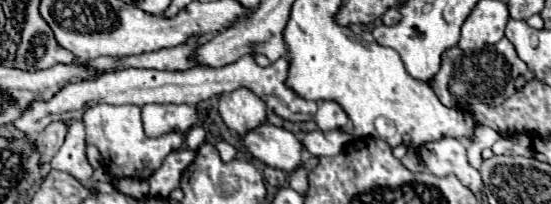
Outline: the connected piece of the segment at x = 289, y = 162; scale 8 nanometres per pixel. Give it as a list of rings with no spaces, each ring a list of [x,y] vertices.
[[[261,124],[243,136],[245,148],[263,164],[291,172],[301,164],[303,146],[293,132],[271,124]]]

